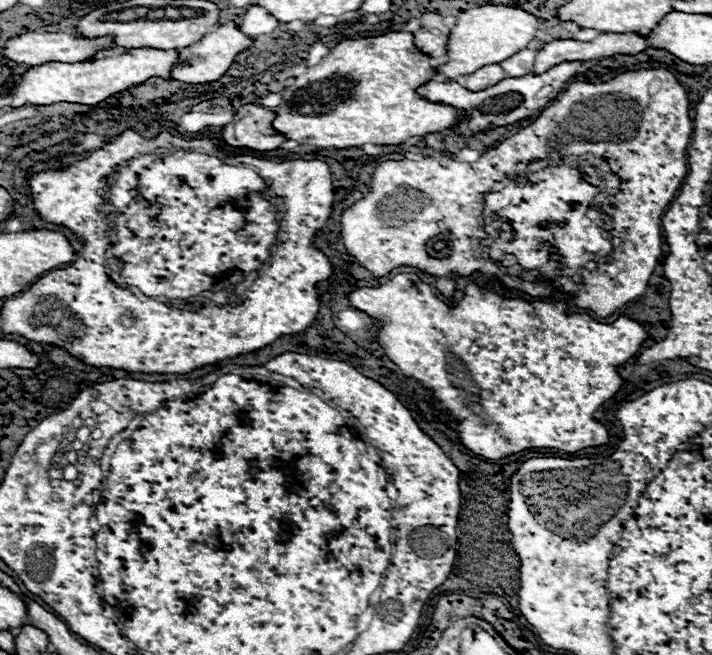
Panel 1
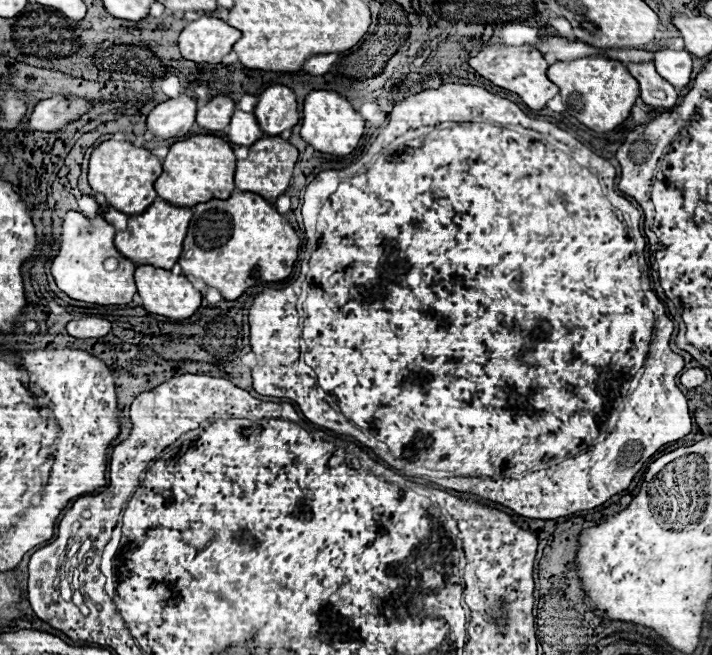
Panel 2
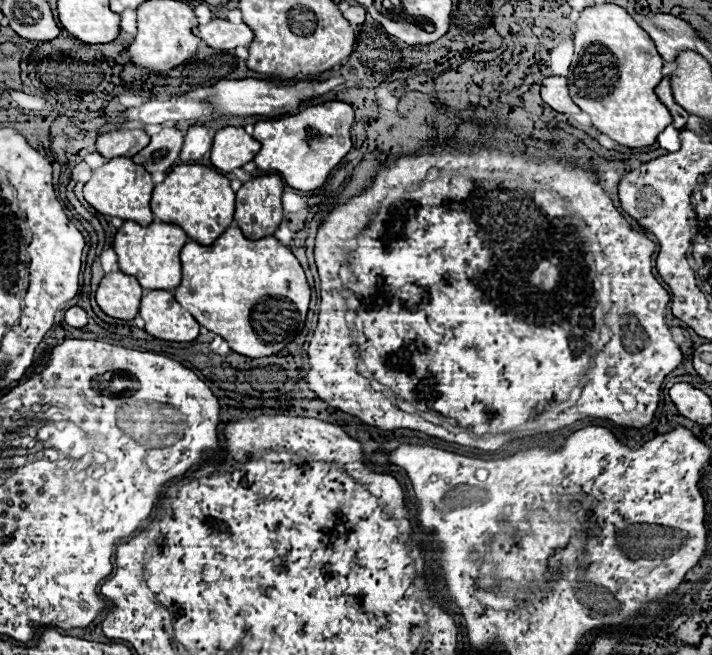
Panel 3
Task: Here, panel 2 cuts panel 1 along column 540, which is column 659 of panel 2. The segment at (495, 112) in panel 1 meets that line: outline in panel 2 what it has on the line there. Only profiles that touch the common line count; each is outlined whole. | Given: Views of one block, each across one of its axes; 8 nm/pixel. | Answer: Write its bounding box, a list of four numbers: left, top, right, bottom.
[628,62,678,110]

